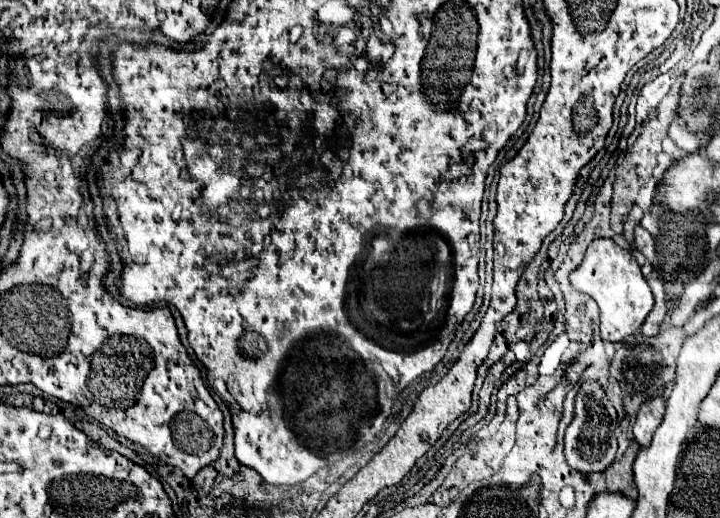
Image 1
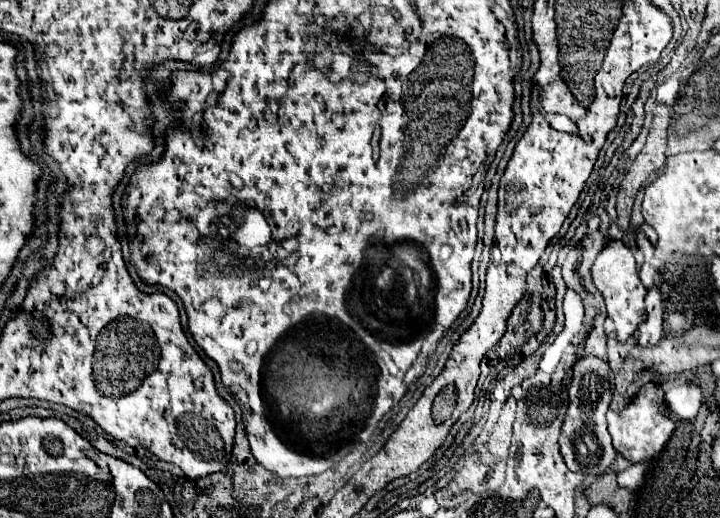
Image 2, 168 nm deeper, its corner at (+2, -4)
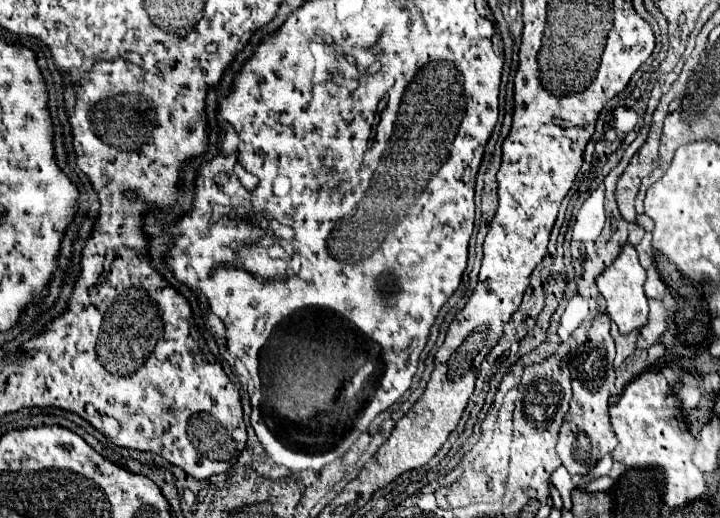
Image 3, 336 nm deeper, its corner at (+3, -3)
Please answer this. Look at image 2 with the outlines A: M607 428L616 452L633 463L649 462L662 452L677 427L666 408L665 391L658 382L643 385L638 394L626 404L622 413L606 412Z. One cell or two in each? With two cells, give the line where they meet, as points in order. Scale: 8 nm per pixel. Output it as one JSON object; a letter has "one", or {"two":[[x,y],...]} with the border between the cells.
{"A":"one"}

